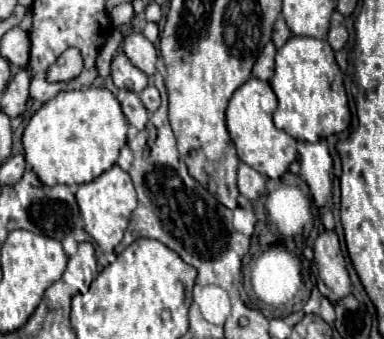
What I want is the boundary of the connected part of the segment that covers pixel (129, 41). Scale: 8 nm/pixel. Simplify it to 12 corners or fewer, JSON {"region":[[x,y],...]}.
{"region":[[137,32],[123,40],[123,54],[149,78],[157,50]]}

